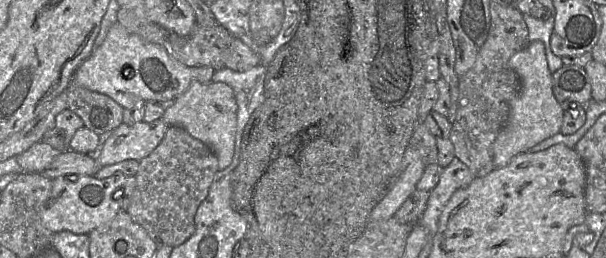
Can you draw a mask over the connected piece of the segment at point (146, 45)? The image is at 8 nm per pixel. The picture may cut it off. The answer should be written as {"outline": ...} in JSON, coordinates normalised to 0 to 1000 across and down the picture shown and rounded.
{"outline":[[[196,85],[180,112],[172,163],[157,182],[152,209],[125,267],[117,322],[180,372],[201,419],[221,415],[226,399],[249,388],[289,388],[304,360],[317,322],[343,322],[350,314],[353,267],[348,260],[307,256],[285,221],[264,174],[244,163],[224,132],[215,128]]]}

